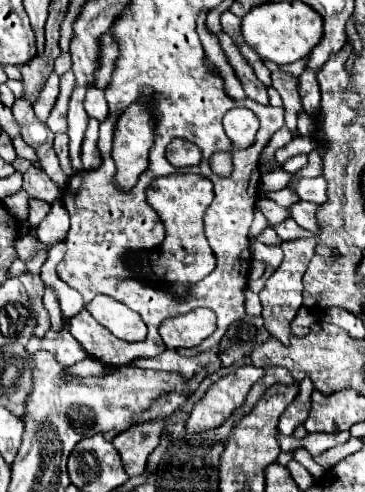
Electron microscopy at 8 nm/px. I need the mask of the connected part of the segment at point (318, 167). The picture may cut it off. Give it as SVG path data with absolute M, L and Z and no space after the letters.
M313 150L313 152L309 154L309 158L311 158L311 160L307 162L307 166L304 166L300 171L293 175L293 180L317 178L317 176L321 176L321 174L323 174L323 160L321 160L319 152L317 152L317 150Z

